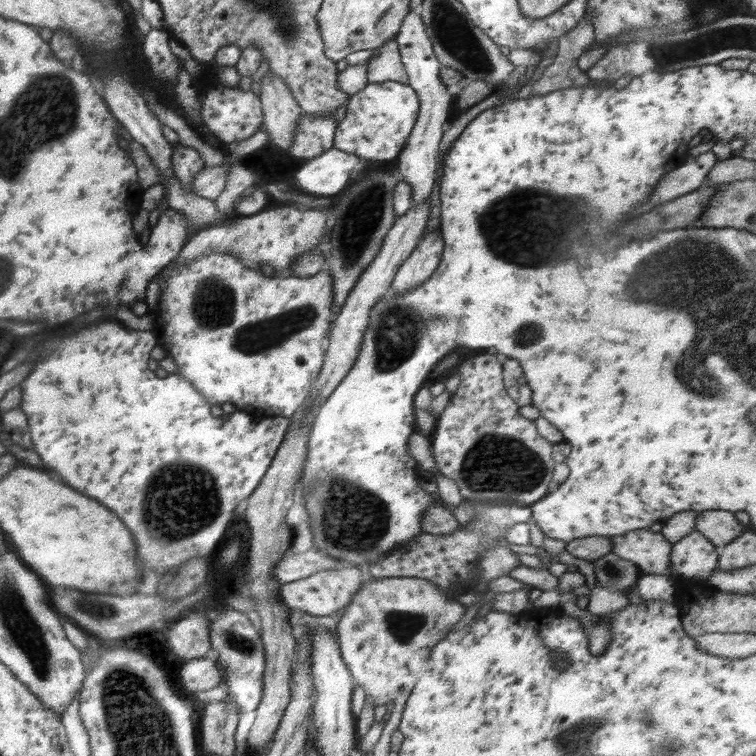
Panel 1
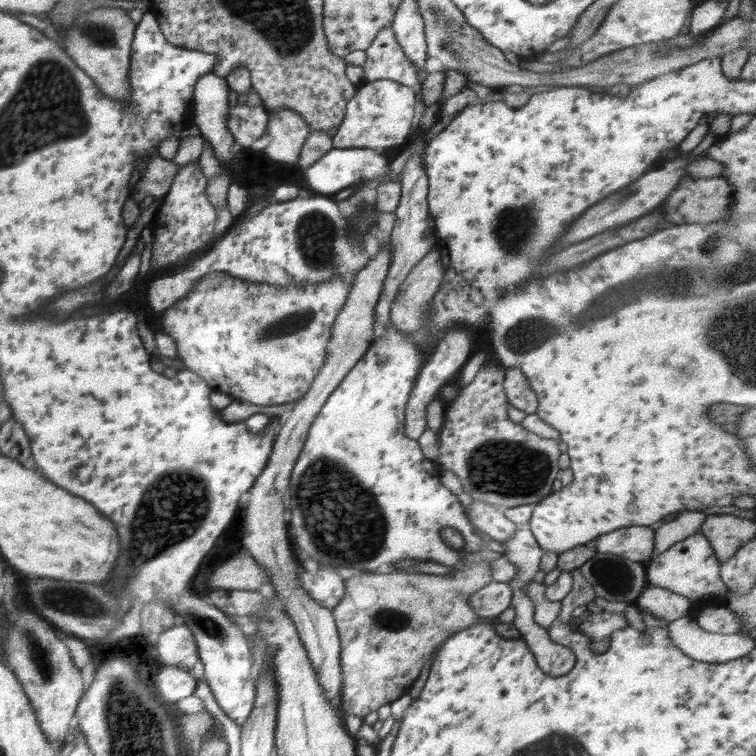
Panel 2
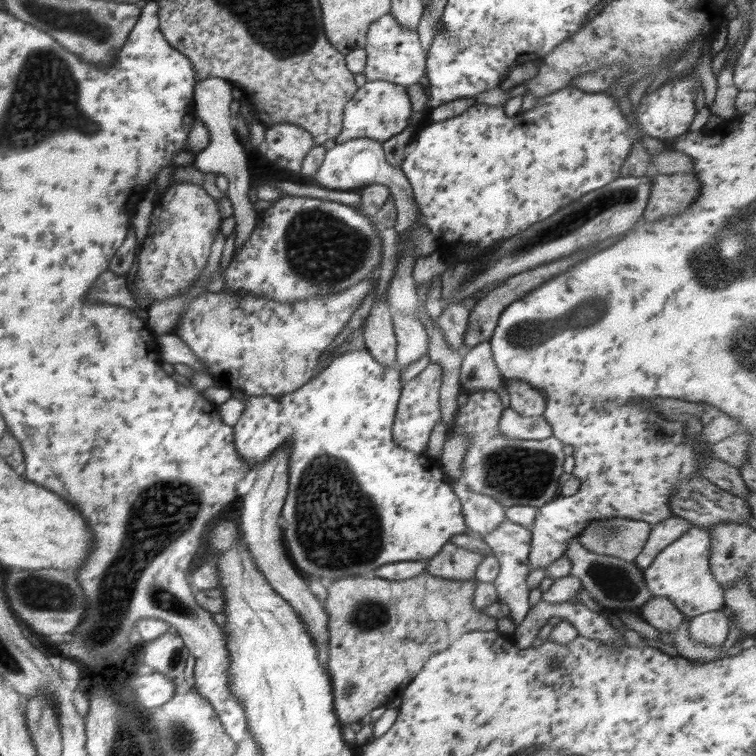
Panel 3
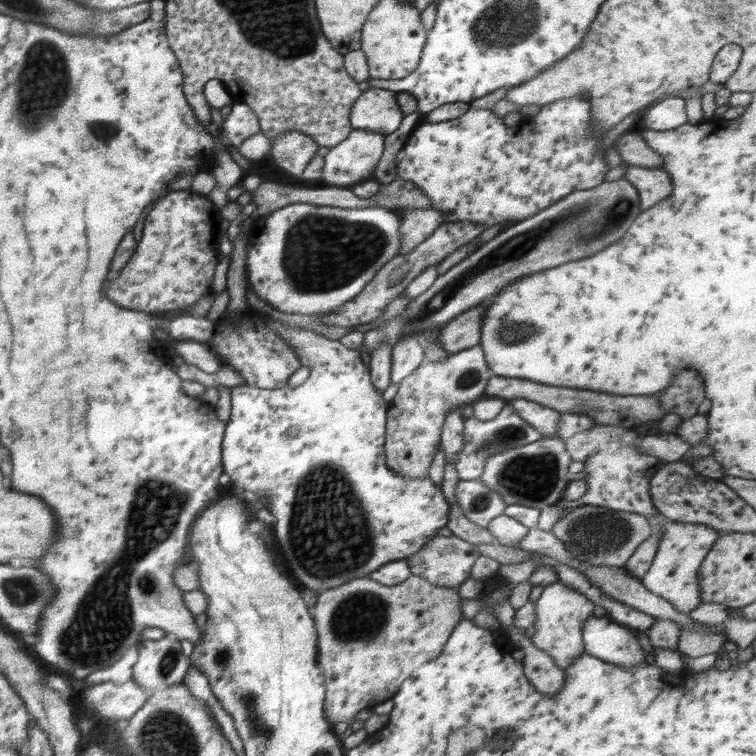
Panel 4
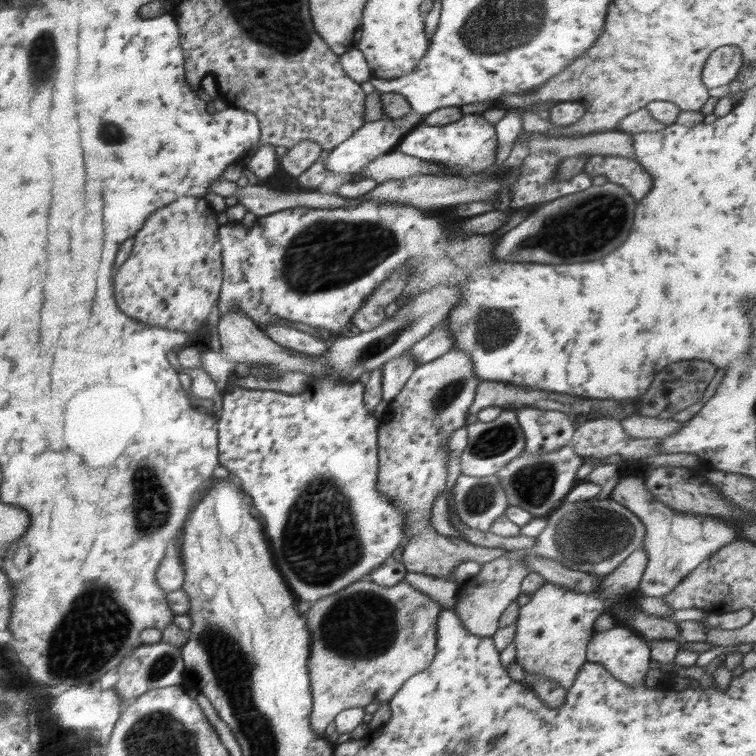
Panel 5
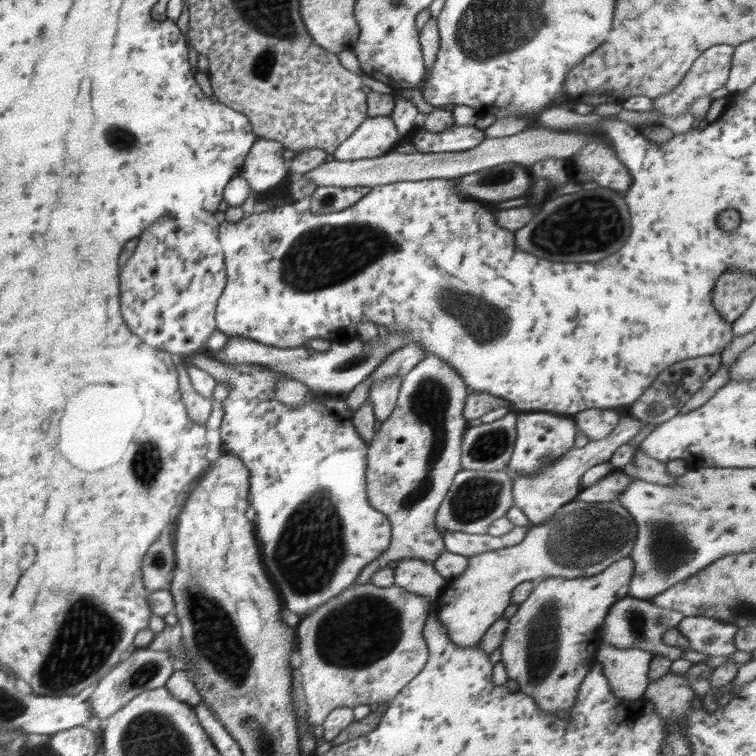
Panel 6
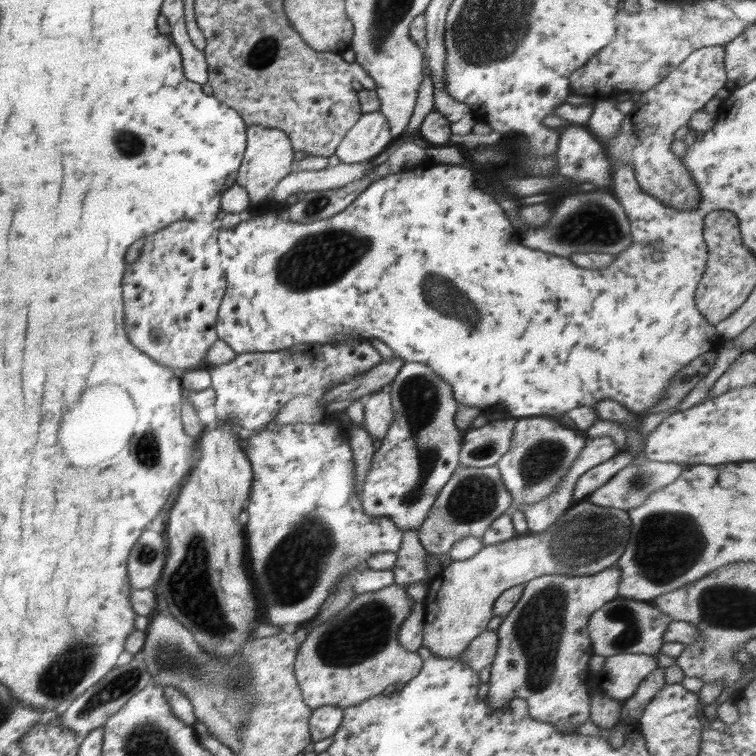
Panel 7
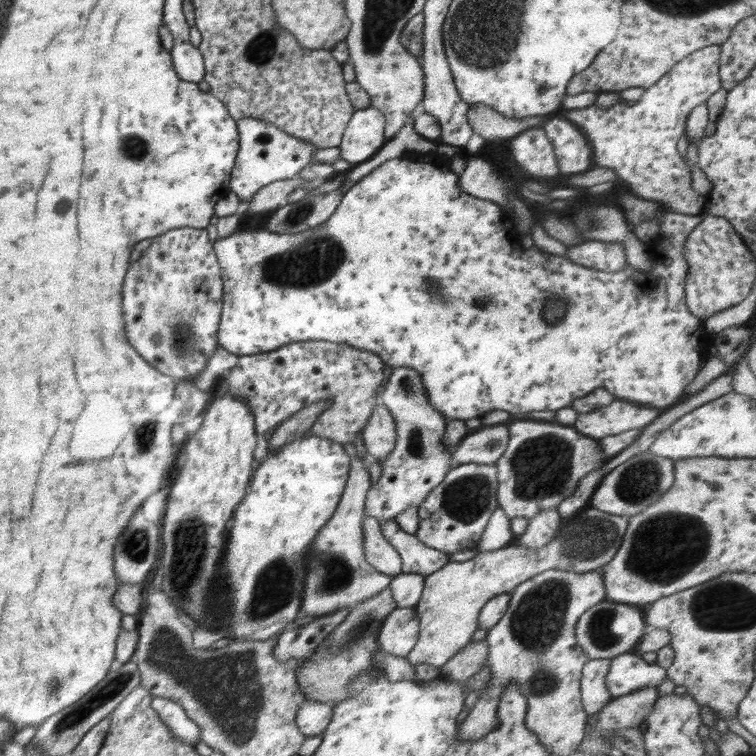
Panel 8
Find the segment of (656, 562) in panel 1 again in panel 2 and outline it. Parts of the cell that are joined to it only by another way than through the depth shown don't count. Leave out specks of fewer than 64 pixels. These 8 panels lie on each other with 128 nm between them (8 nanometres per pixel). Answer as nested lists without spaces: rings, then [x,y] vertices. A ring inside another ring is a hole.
[[[627,526],[602,533],[592,540],[598,553],[624,555],[628,560],[640,562],[644,566],[652,560],[655,531],[647,526]]]

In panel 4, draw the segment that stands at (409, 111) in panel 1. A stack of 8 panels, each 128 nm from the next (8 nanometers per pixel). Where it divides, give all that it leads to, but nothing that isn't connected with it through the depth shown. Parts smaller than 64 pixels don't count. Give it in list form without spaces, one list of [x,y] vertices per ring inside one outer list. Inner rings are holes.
[[[373,86],[361,92],[349,115],[354,130],[373,130],[385,136],[400,126],[403,117],[396,92]]]

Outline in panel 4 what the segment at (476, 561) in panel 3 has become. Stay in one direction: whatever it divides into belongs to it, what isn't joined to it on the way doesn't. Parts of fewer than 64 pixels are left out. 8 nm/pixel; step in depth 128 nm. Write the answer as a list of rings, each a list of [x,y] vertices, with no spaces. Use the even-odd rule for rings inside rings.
[[[435,536],[430,542],[405,560],[409,564],[411,574],[424,578],[438,587],[460,588],[462,583],[470,580],[470,570],[481,552],[471,542],[463,541],[459,536]]]

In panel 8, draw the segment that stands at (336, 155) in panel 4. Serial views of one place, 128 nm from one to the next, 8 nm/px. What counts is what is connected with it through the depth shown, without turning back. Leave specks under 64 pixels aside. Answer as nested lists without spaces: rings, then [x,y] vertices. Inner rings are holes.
[[[377,108],[355,109],[338,146],[342,160],[355,166],[374,156],[387,142],[385,124],[385,116]]]

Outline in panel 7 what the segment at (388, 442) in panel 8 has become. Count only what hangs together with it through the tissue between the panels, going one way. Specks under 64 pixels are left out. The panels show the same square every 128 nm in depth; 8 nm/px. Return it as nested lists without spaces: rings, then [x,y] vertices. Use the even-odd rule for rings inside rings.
[[[382,387],[364,398],[364,423],[365,429],[372,439],[382,441],[394,420],[391,407],[391,389]]]

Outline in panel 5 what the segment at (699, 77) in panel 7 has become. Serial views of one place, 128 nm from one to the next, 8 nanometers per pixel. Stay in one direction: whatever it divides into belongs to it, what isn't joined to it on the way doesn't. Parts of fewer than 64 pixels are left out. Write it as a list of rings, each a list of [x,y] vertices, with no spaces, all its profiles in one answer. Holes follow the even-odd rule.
[[[735,44],[720,46],[710,53],[703,64],[701,81],[710,90],[726,86],[737,77],[743,66],[743,54]]]

